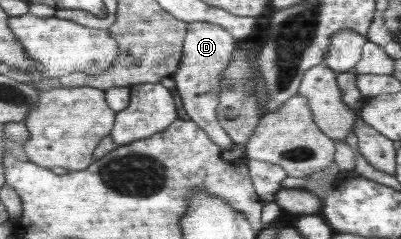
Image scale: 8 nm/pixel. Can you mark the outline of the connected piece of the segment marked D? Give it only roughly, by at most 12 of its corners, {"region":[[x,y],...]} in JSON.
{"region":[[187,23],[173,78],[188,116],[222,149],[220,79],[237,41],[228,28]]}

